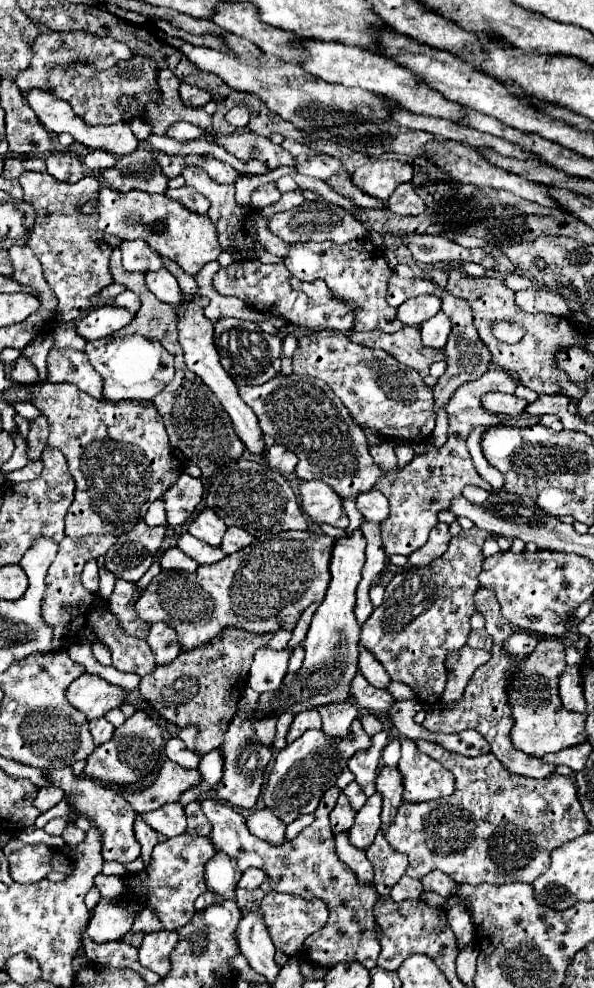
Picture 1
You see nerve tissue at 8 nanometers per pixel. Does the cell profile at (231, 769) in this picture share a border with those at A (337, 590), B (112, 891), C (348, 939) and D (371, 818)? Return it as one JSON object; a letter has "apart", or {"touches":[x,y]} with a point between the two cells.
{"A":{"touches":[246,716]},"B":"apart","C":{"touches":[230,804]},"D":"apart"}

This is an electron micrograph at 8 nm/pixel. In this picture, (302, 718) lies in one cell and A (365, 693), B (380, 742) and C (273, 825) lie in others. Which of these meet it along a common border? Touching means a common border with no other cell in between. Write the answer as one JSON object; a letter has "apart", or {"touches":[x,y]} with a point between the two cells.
{"A":"apart","B":"apart","C":"apart"}

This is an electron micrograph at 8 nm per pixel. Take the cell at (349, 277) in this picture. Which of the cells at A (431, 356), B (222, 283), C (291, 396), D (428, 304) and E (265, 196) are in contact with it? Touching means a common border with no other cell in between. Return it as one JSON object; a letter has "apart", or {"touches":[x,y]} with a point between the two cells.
{"A":{"touches":[379,330]},"B":{"touches":[327,288]},"C":"apart","D":{"touches":[398,318]},"E":"apart"}

